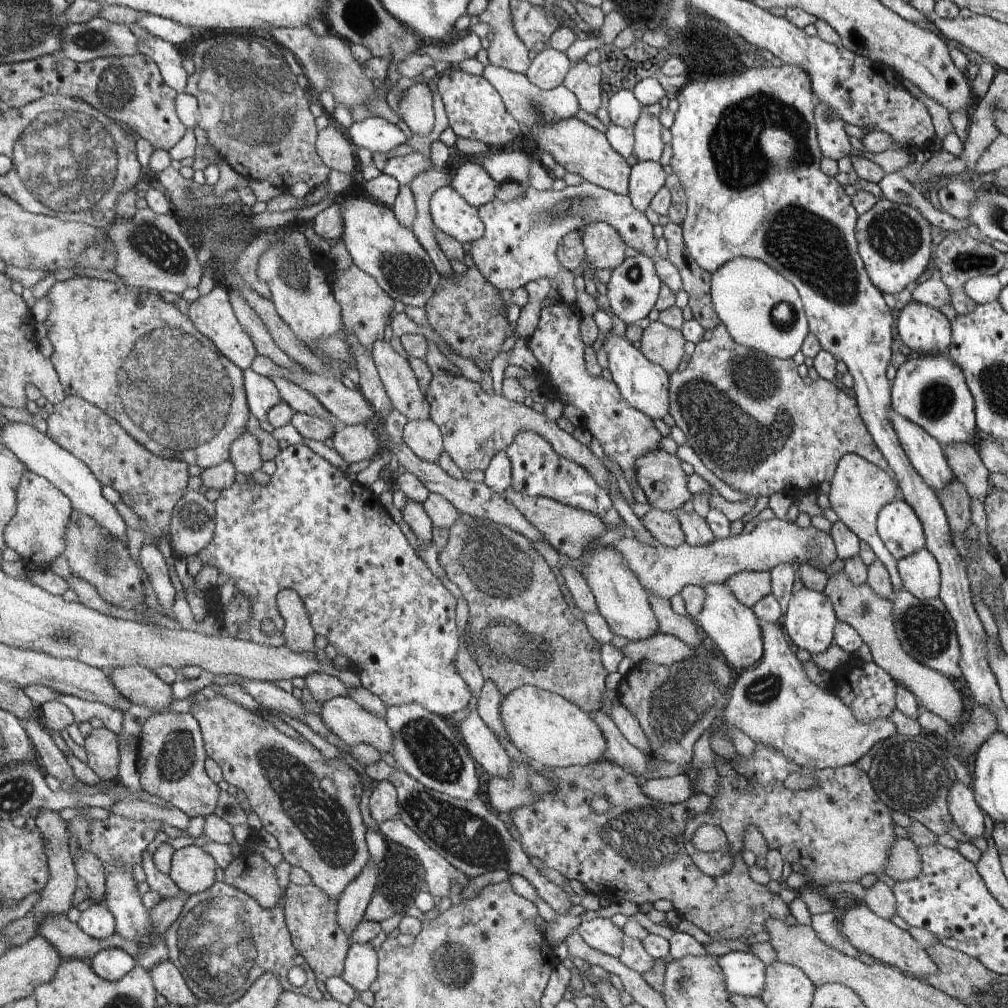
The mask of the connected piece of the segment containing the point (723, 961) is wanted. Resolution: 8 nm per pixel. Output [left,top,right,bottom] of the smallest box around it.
[716,952,766,997]

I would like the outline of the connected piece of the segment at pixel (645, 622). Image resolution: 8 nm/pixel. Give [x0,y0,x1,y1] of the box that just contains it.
[575,540,658,641]

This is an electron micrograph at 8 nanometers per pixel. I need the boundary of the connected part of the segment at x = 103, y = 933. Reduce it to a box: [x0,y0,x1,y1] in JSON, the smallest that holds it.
[77,903,116,939]

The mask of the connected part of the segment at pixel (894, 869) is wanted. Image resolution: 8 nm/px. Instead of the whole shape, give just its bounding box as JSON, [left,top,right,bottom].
[883,838,922,882]

